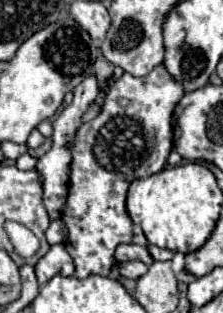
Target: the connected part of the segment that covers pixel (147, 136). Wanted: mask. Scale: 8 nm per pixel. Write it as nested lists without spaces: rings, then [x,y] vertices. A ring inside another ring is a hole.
[[[157,65],[147,77],[131,77],[129,73],[123,73],[105,95],[101,113],[93,121],[79,127],[71,151],[73,161],[69,175],[69,197],[61,217],[67,225],[65,247],[75,261],[75,277],[109,275],[109,269],[115,263],[113,259],[115,247],[121,243],[131,243],[133,221],[125,209],[127,189],[135,179],[159,173],[167,165],[167,157],[173,149],[173,109],[183,95],[185,95],[183,85],[179,85],[179,81],[175,81],[167,73],[165,65]],[[121,97],[129,101],[125,107],[117,103]]]

